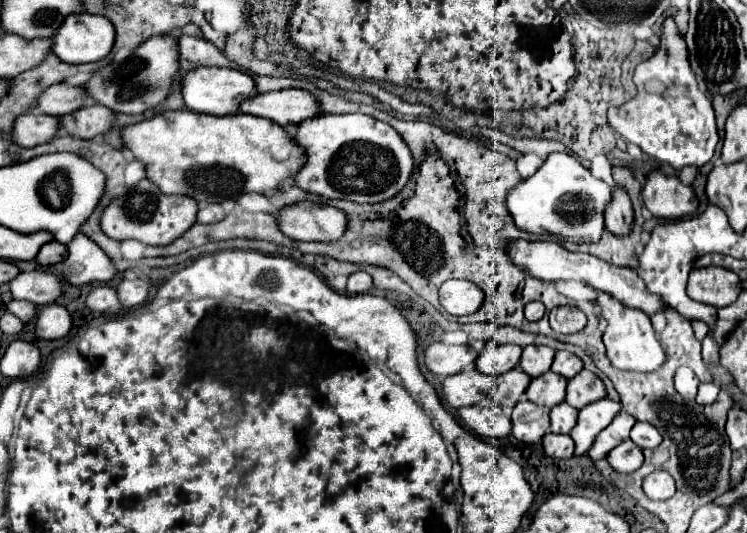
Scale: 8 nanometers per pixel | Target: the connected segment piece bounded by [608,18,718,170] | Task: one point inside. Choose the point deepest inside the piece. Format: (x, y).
(671, 119)

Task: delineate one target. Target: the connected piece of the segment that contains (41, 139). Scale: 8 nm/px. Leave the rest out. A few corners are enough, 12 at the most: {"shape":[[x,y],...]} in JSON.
{"shape":[[42,112],[20,116],[12,140],[24,148],[60,134],[60,118]]}

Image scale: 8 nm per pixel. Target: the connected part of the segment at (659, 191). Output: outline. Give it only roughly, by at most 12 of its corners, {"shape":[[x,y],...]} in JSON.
{"shape":[[652,170],[644,206],[658,218],[692,216],[698,198],[678,176]]}

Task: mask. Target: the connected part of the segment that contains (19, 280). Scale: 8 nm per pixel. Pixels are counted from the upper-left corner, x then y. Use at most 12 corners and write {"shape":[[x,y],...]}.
{"shape":[[46,270],[20,272],[10,282],[16,300],[38,306],[62,296],[64,280]]}

